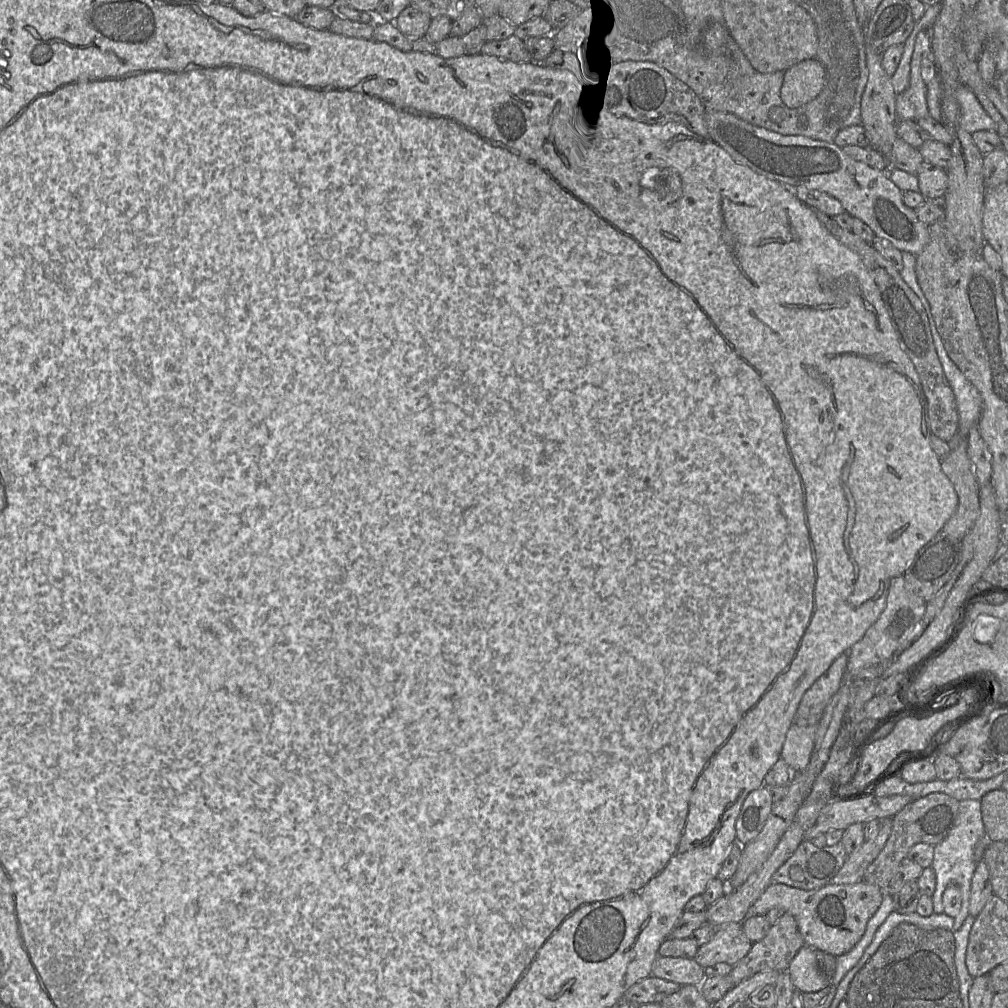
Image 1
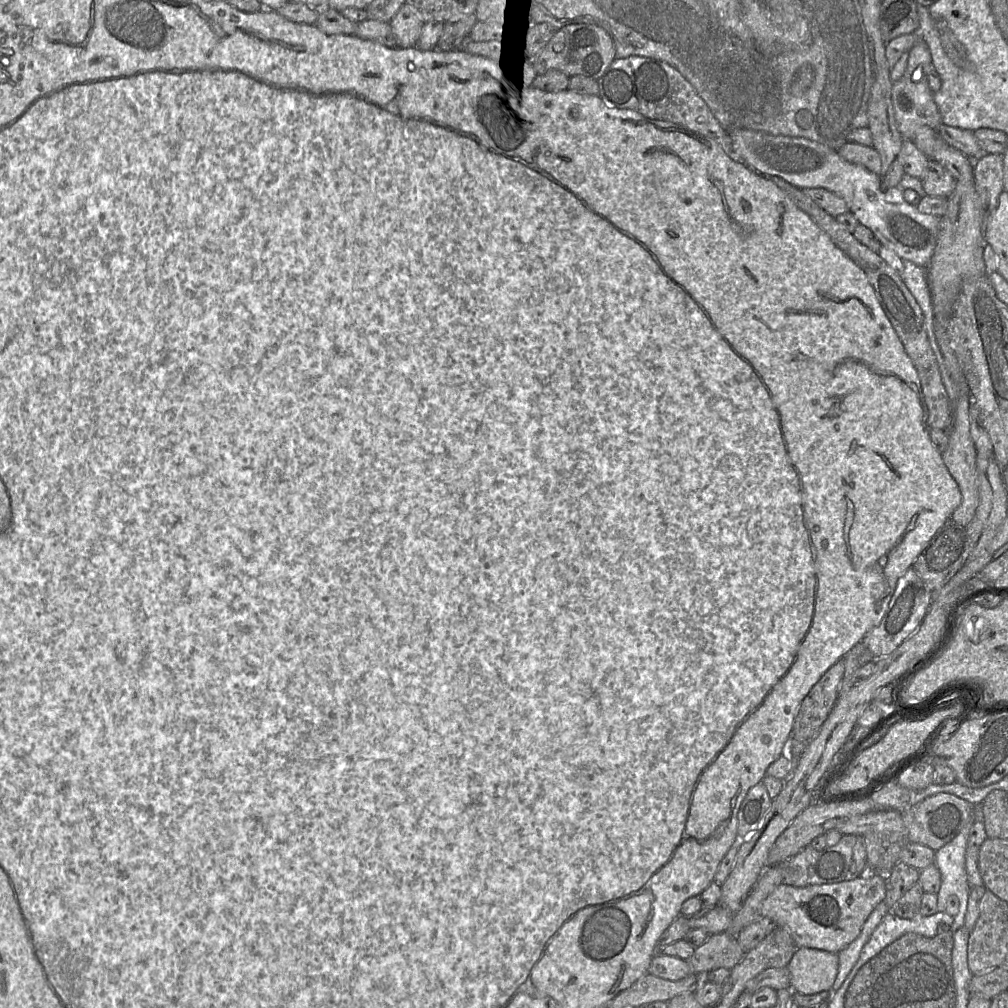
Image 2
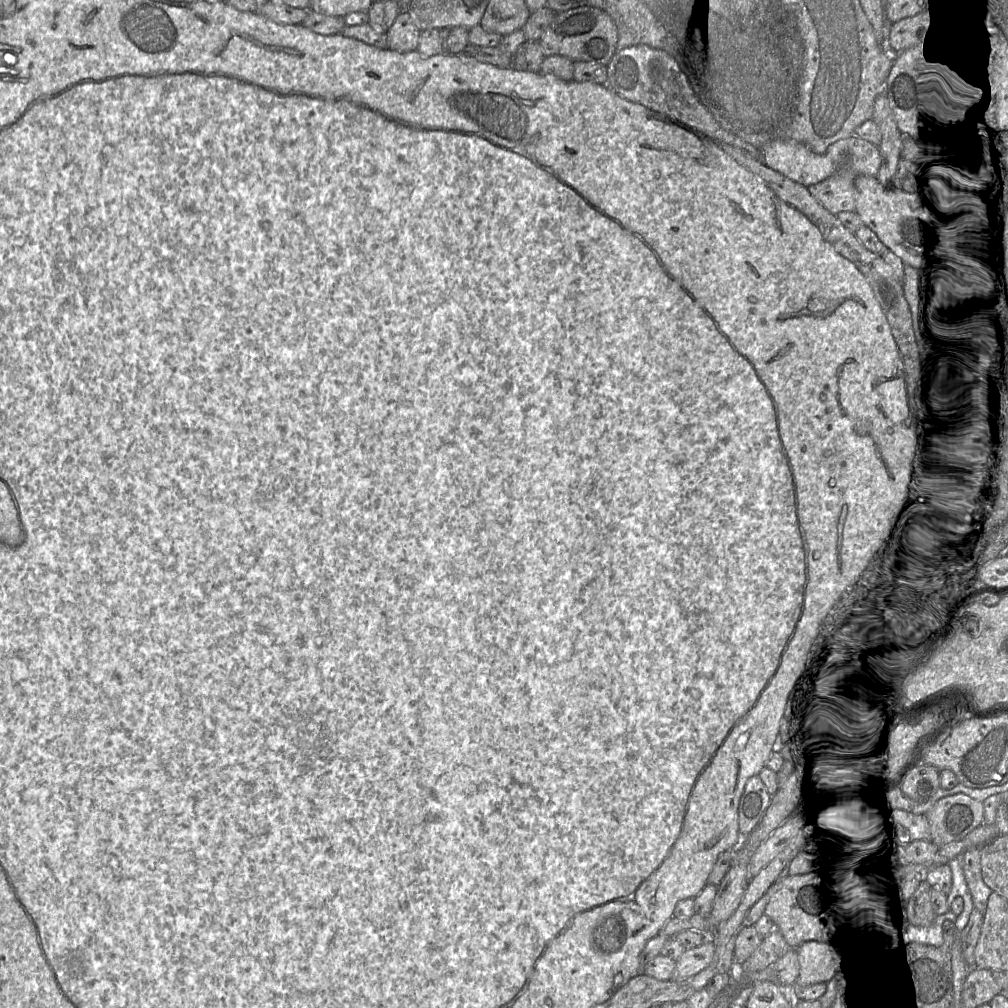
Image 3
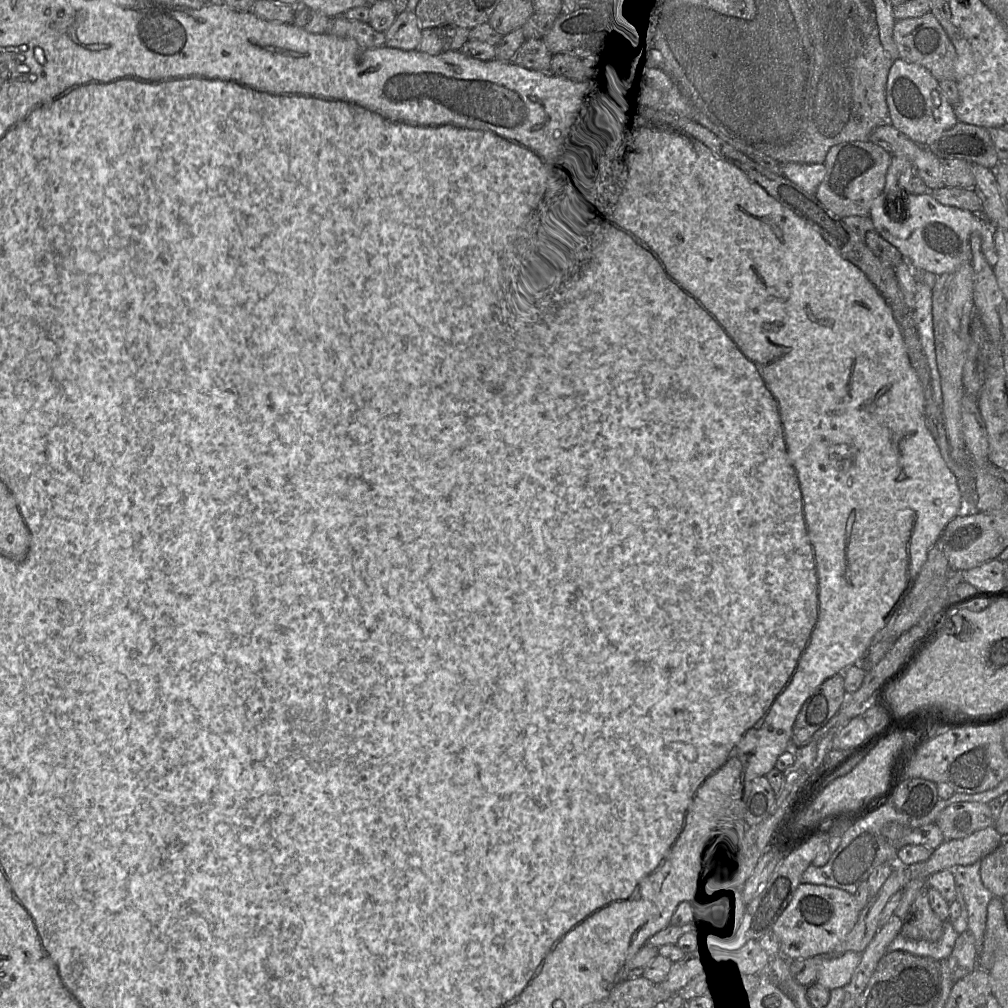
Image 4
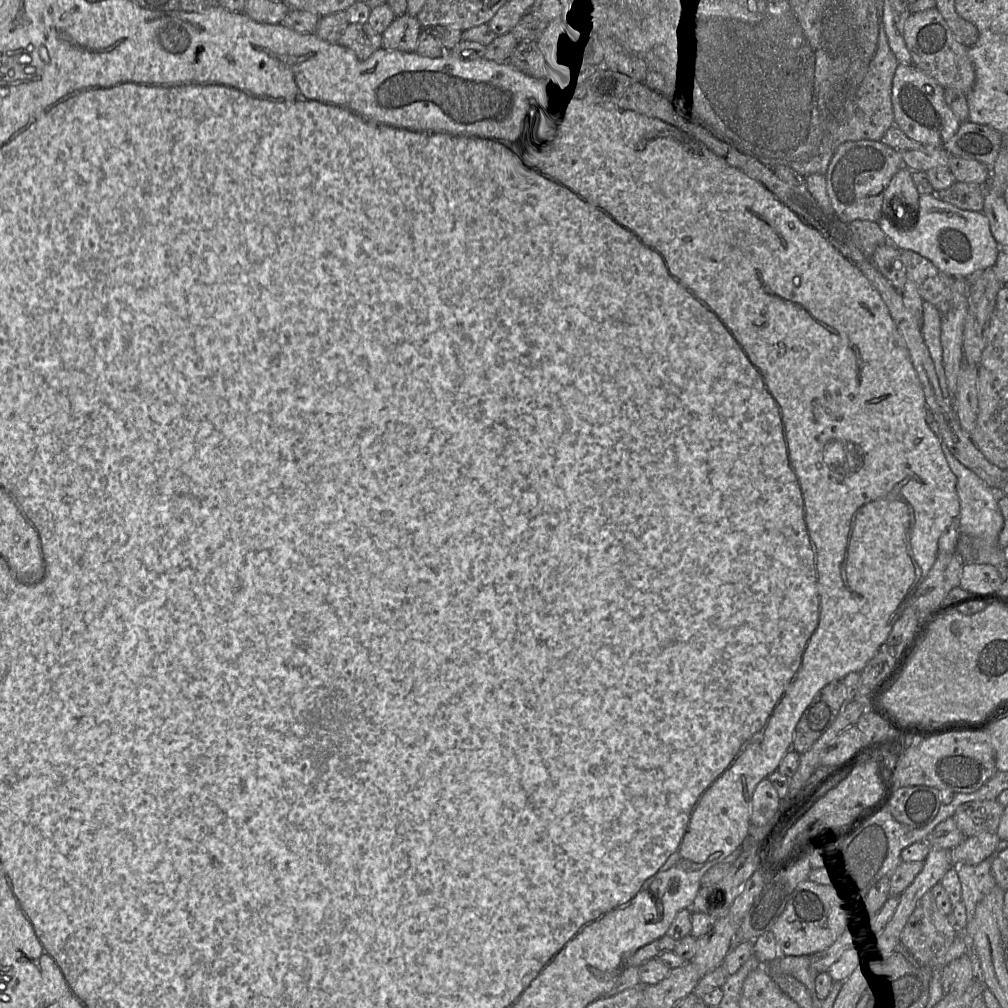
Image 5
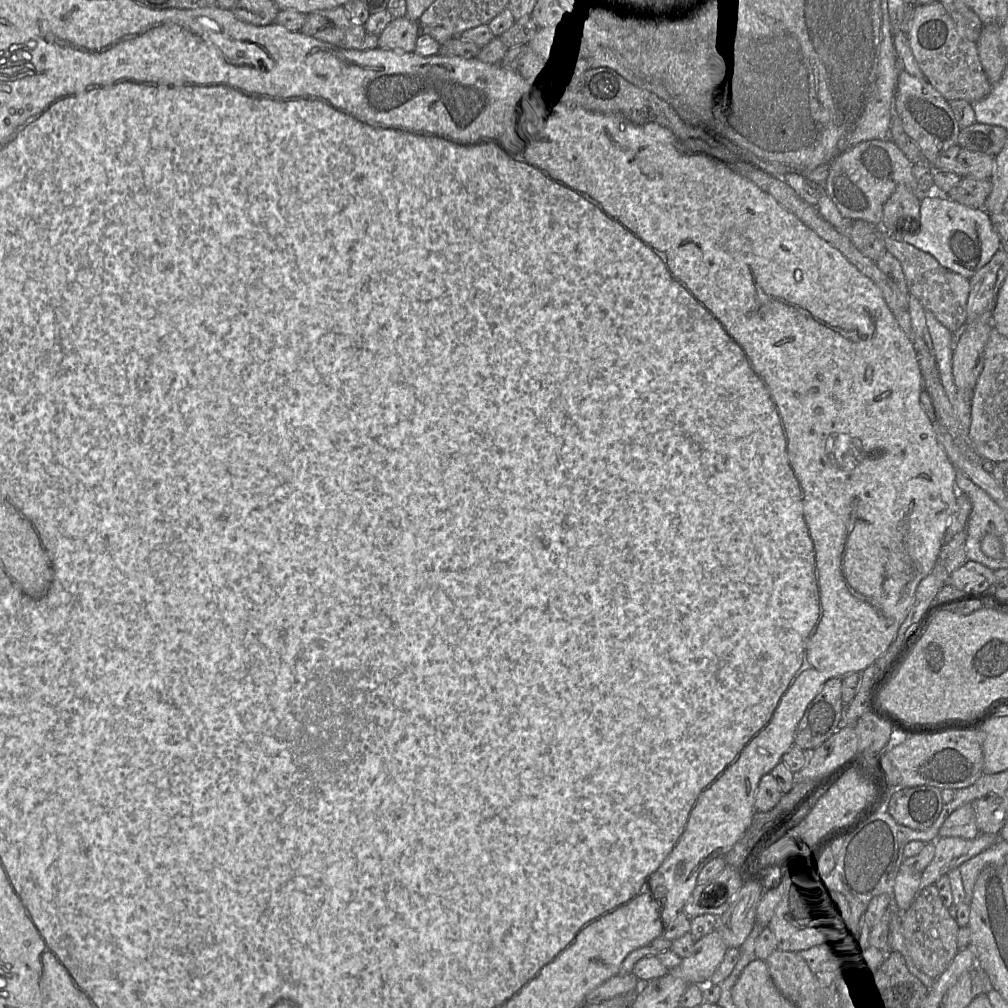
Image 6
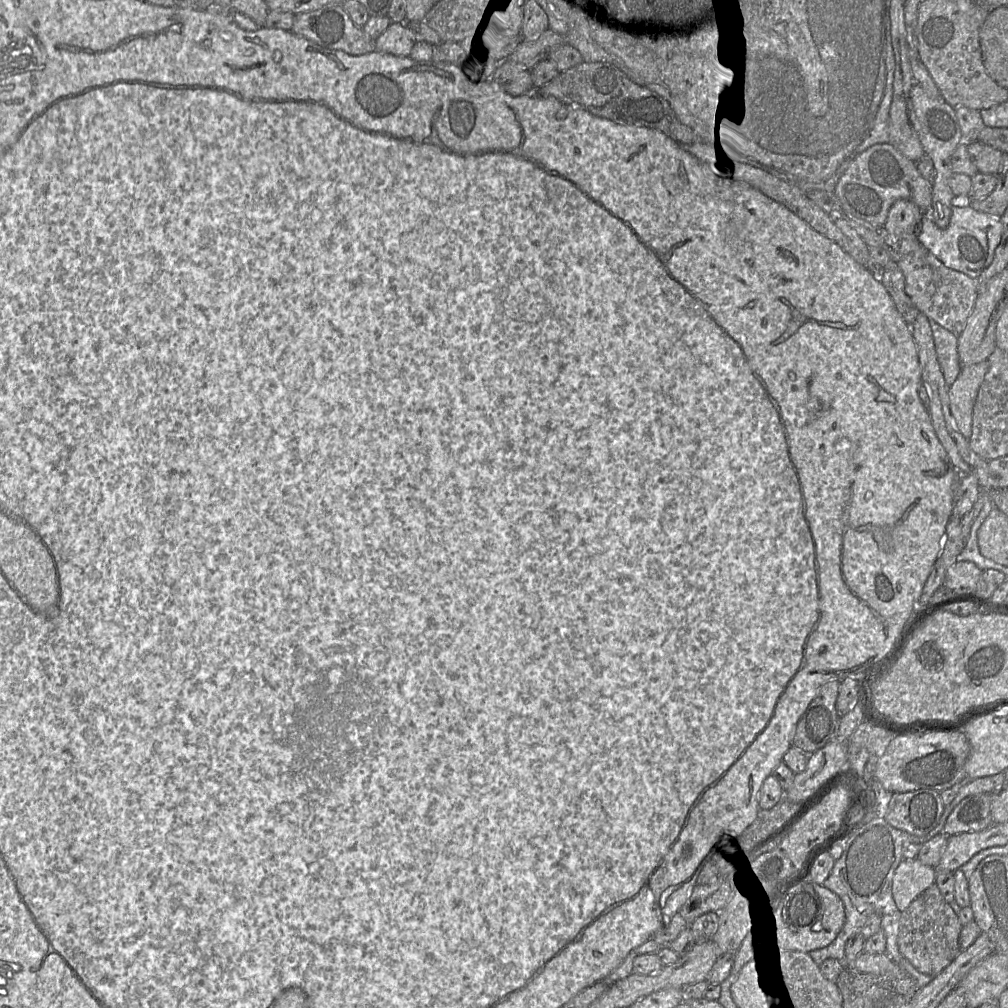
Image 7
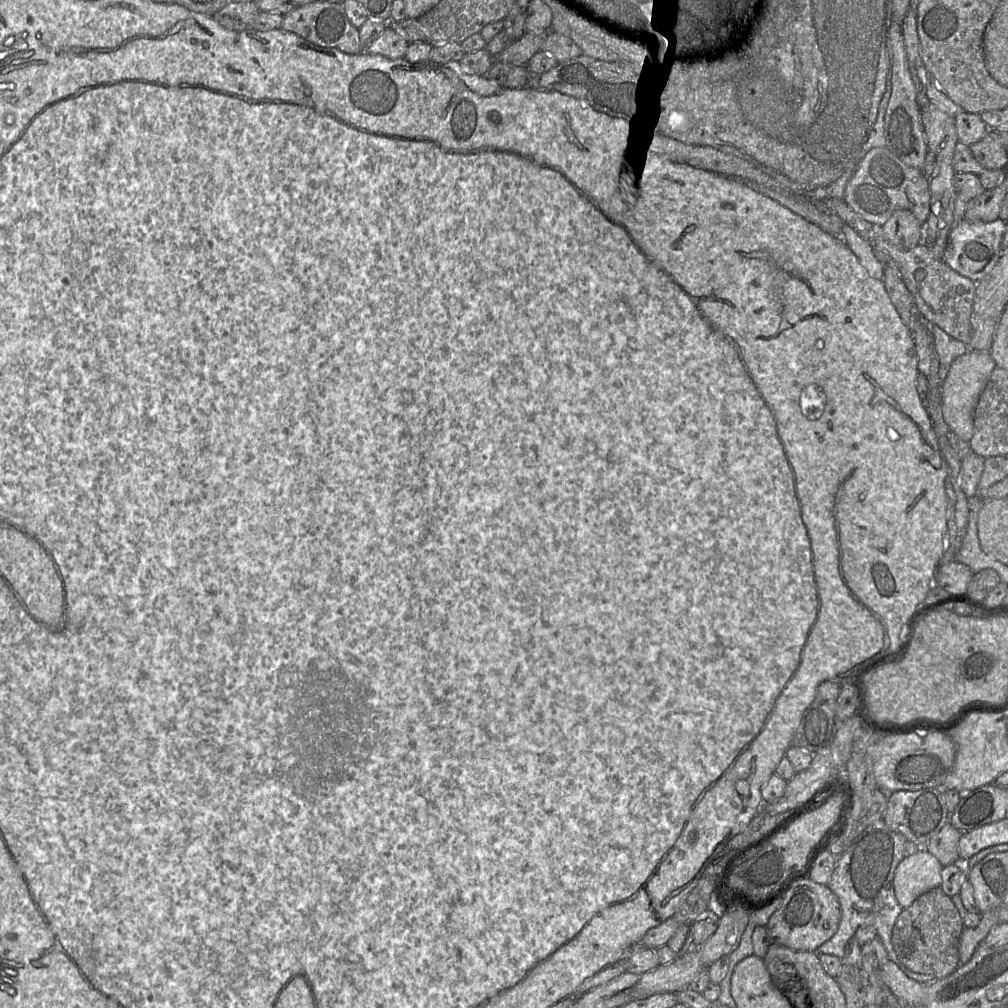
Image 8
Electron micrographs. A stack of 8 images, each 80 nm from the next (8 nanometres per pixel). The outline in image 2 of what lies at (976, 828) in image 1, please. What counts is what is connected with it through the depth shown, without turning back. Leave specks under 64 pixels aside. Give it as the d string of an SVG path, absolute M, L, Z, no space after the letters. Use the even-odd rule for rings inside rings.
M974 819L947 844L935 851L935 865L941 873L941 887L937 893L939 912L946 911L947 899L956 895L960 900L959 912L954 917L951 929L955 932L964 926L971 886L967 879L965 854L967 841Z

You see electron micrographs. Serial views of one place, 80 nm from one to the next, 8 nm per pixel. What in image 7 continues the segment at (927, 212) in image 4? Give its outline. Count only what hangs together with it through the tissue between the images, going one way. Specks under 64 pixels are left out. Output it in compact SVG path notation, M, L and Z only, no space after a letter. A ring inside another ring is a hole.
M954 206L949 226L945 229L939 228L926 212L922 215L921 224L918 242L946 267L962 272L974 280L992 263L1005 231L1005 221L1002 218L978 212L970 206Z

